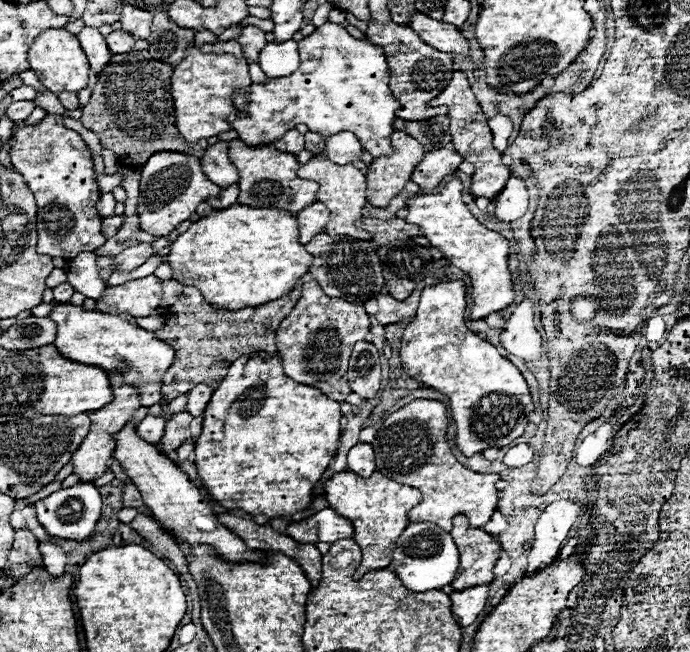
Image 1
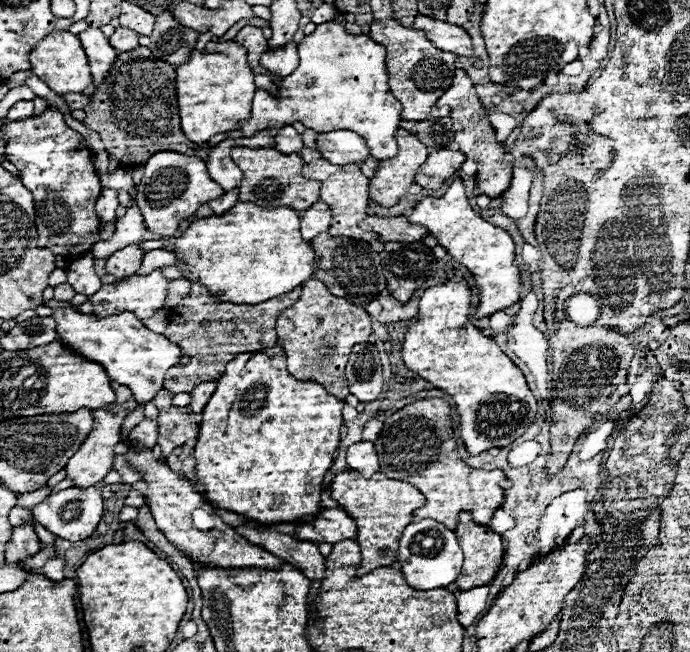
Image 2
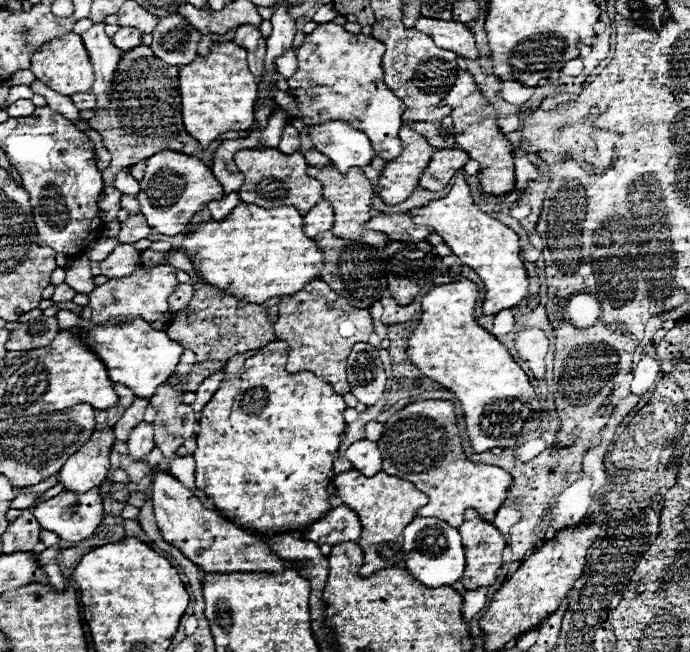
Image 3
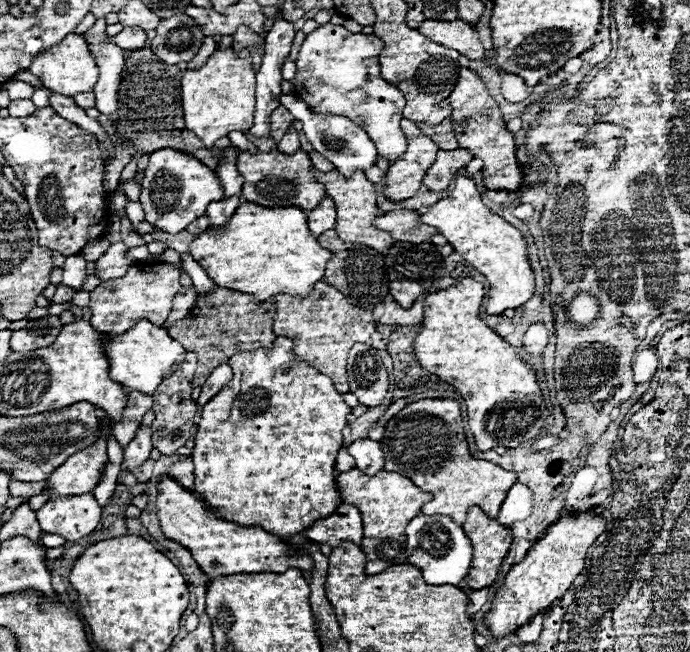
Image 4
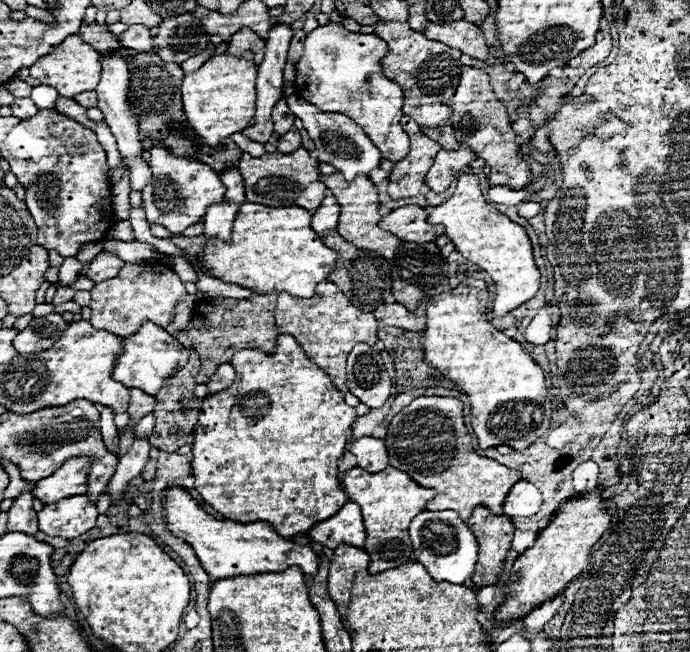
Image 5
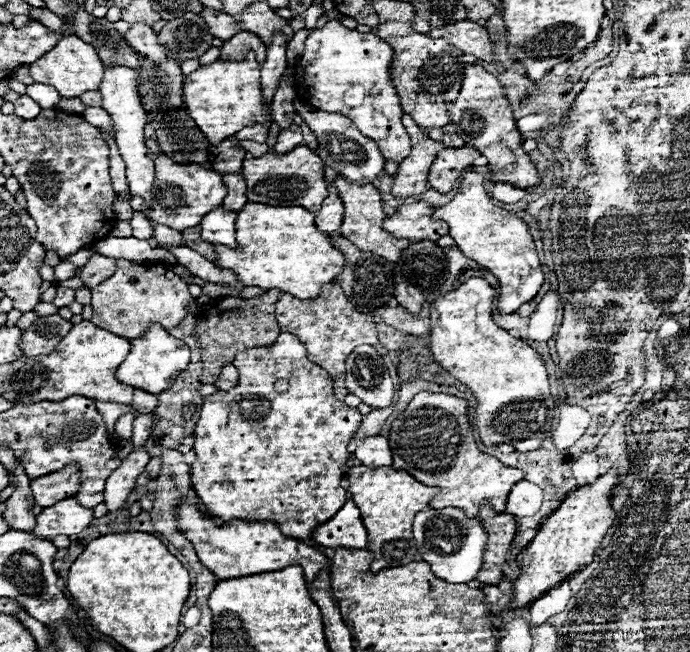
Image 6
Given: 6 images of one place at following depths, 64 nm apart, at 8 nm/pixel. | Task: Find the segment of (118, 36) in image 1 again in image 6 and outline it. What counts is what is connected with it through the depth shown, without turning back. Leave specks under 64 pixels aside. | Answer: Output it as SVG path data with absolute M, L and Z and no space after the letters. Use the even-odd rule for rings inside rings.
M144 22L132 24L132 28L126 32L126 42L142 56L154 60L154 62L166 62L166 48L158 42L158 34L152 30L152 26Z

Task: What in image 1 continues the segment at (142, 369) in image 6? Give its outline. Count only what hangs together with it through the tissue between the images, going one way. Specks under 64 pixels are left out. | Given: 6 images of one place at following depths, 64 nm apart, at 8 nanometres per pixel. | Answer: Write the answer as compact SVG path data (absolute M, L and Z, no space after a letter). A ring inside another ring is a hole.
M58 304L50 318L58 326L58 334L54 344L58 346L60 354L82 364L98 366L106 372L118 372L122 374L124 382L138 388L140 392L140 404L152 406L160 402L160 380L162 374L168 370L168 366L174 362L176 352L170 344L158 340L152 332L138 326L136 318L130 314L104 314L104 312L88 312L82 306L72 304ZM126 362L126 368L118 368Z

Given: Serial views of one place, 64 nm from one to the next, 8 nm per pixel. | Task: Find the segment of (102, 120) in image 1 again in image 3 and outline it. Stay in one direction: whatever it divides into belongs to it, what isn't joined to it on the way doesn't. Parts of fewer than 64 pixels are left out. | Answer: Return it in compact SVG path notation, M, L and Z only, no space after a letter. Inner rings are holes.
M138 46L138 50L128 50L122 54L114 76L110 100L112 102L108 108L94 108L94 118L88 120L90 126L100 132L100 136L104 138L104 146L112 154L110 166L102 172L106 186L114 184L114 178L120 170L124 170L126 166L134 166L142 158L148 158L150 154L156 154L160 150L176 150L188 156L204 150L198 140L186 134L182 124L178 66L170 66L160 58L154 58L154 52L148 46Z

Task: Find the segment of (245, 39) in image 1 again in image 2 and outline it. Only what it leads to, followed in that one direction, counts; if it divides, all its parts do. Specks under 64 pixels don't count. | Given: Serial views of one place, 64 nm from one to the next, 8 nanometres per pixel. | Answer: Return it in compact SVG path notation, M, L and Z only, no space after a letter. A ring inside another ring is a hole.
M244 26L244 28L236 34L234 40L248 50L248 64L250 64L252 72L256 72L256 74L268 74L268 72L260 66L260 58L262 58L262 54L268 50L268 42L266 42L266 38L262 36L262 30L256 28L256 26Z

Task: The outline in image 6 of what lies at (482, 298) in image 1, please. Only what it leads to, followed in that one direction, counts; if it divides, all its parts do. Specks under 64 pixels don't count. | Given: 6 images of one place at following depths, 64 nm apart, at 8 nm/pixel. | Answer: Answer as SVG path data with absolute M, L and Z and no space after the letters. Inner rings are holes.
M466 172L460 180L458 194L446 206L434 210L434 220L444 220L450 226L450 236L464 256L488 268L500 282L498 312L512 314L522 304L530 302L544 284L544 272L536 254L536 246L528 224L514 212L494 204L488 196L480 172Z

